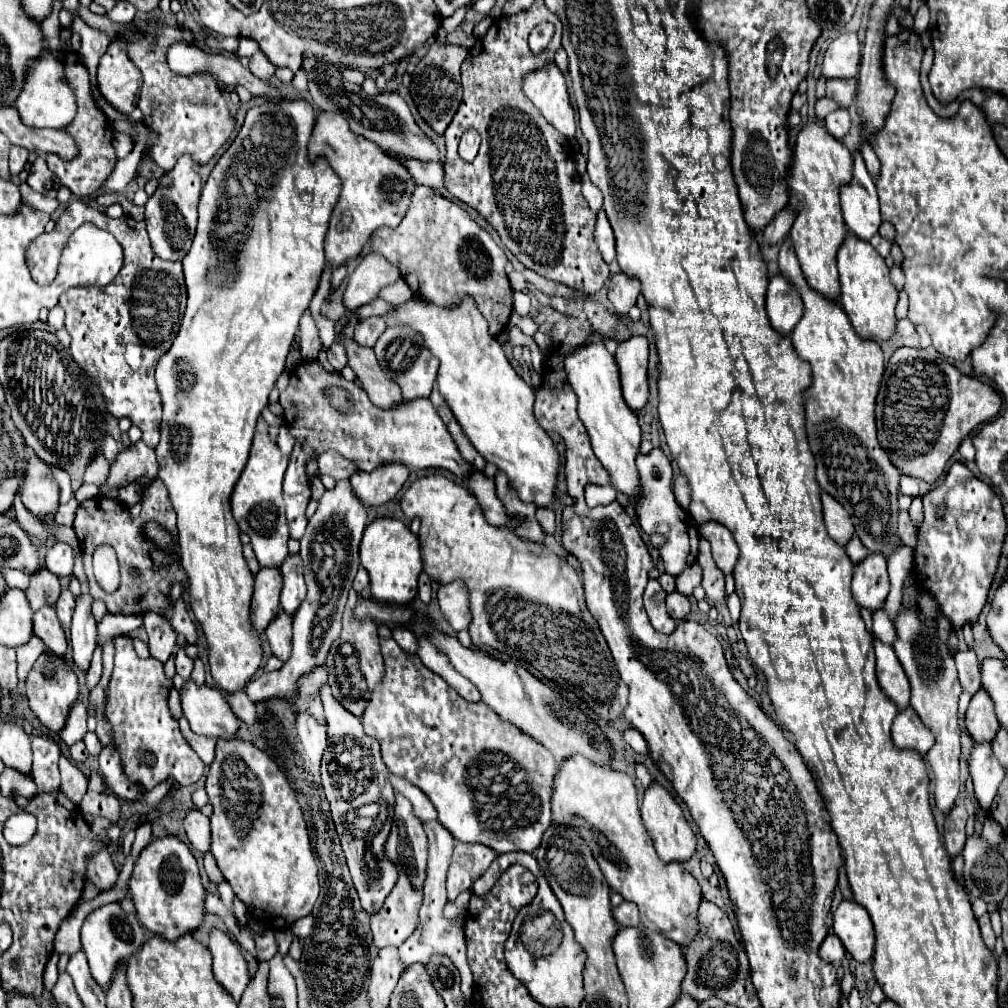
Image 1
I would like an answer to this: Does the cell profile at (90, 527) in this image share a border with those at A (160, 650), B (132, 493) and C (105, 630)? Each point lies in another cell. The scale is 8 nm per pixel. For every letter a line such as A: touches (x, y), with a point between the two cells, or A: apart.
A: touches (161, 616)
B: touches (124, 503)
C: touches (125, 614)

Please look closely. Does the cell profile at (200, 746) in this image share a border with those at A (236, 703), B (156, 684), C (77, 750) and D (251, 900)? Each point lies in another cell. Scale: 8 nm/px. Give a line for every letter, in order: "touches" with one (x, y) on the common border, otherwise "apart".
A: apart
B: touches (189, 744)
C: apart
D: touches (214, 752)

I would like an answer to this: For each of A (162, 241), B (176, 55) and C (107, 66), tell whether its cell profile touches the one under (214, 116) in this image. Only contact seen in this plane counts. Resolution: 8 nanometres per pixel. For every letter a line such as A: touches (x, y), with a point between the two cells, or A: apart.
A: touches (180, 157)
B: touches (190, 73)
C: touches (137, 69)

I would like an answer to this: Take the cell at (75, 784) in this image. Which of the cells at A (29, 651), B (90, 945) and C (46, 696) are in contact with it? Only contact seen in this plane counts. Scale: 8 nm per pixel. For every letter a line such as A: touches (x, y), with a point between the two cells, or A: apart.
A: apart
B: apart
C: apart

